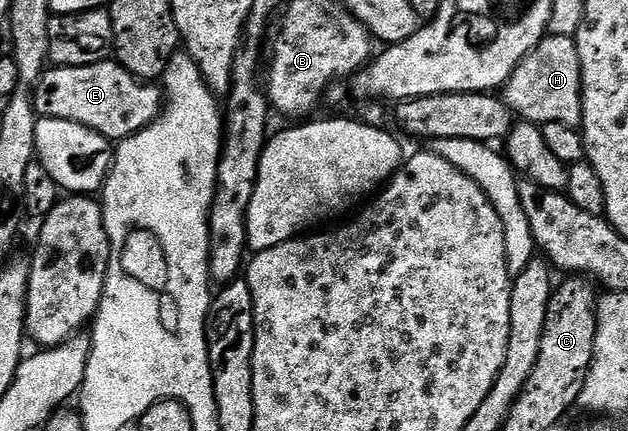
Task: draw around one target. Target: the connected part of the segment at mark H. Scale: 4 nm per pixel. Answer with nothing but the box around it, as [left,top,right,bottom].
[500,35,582,128]

